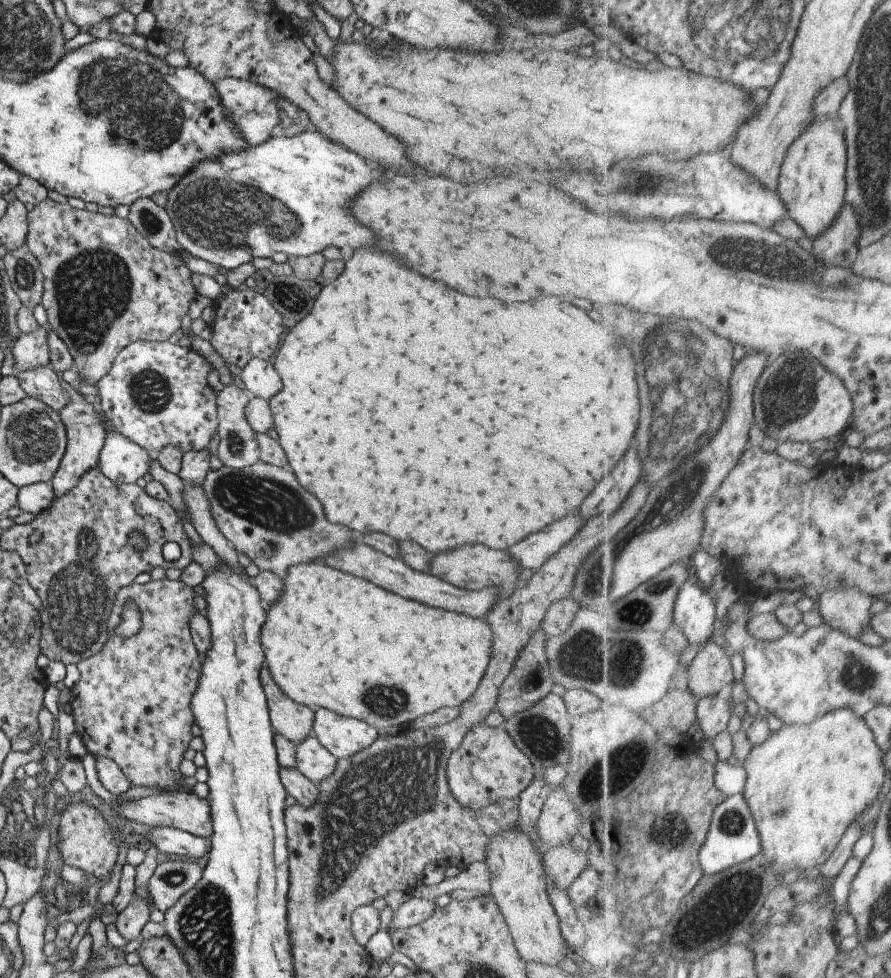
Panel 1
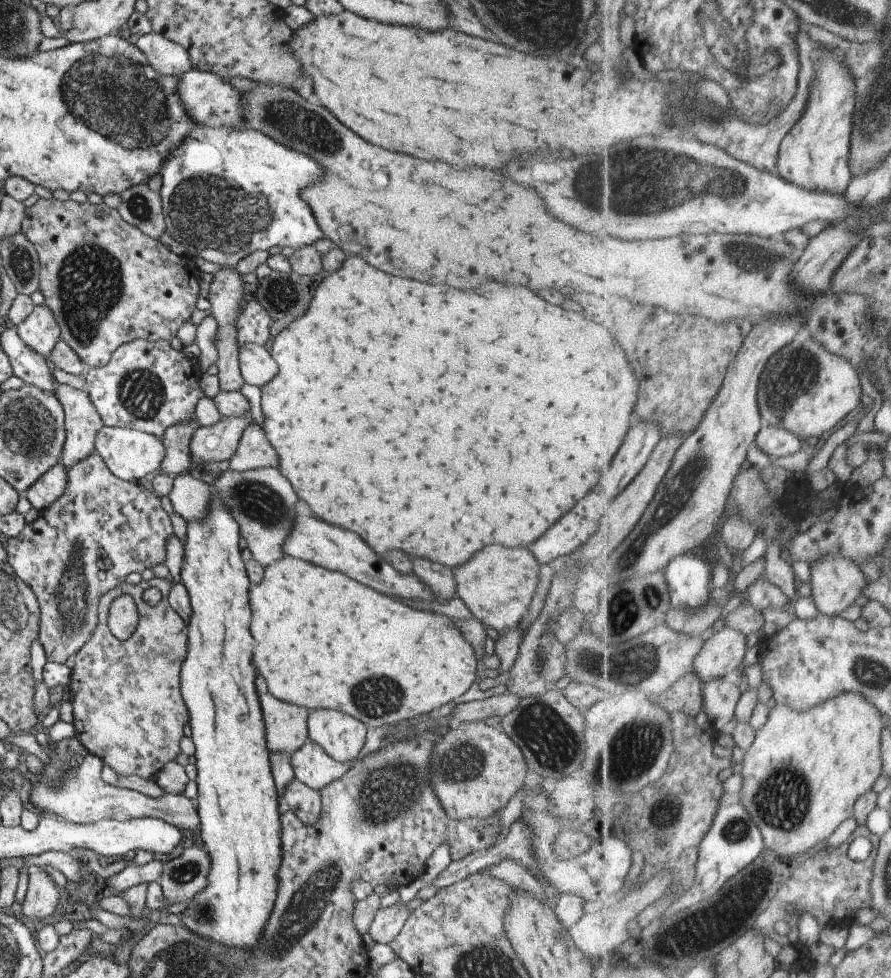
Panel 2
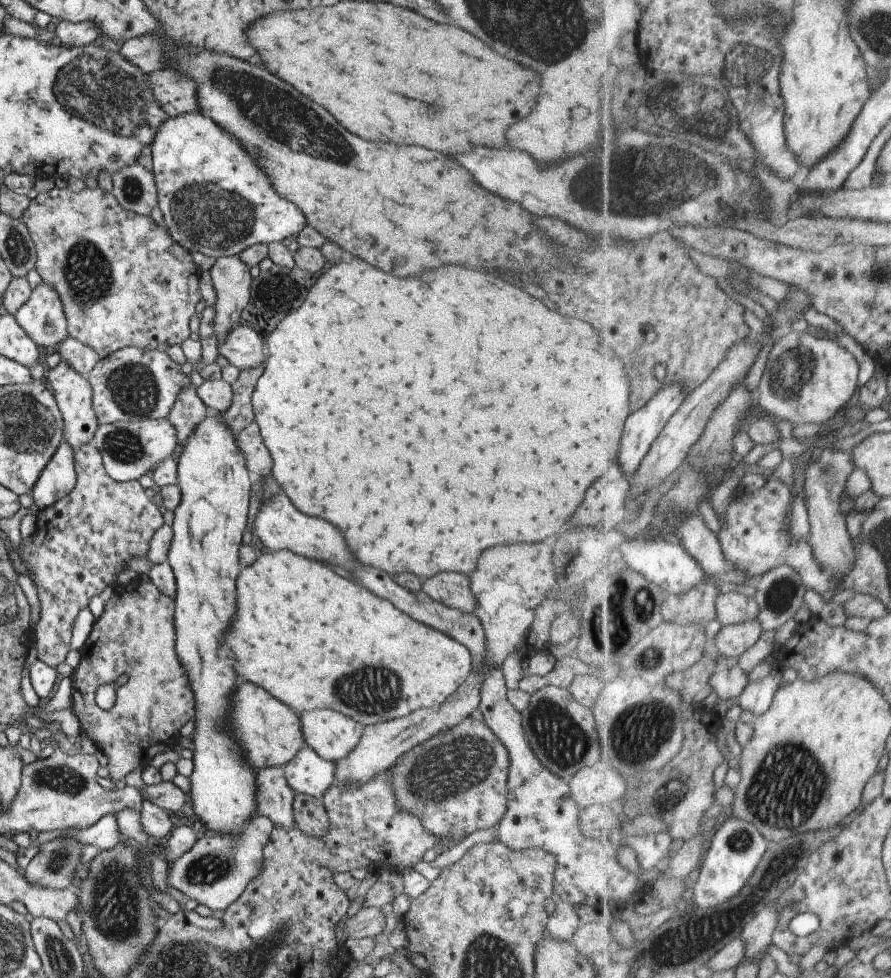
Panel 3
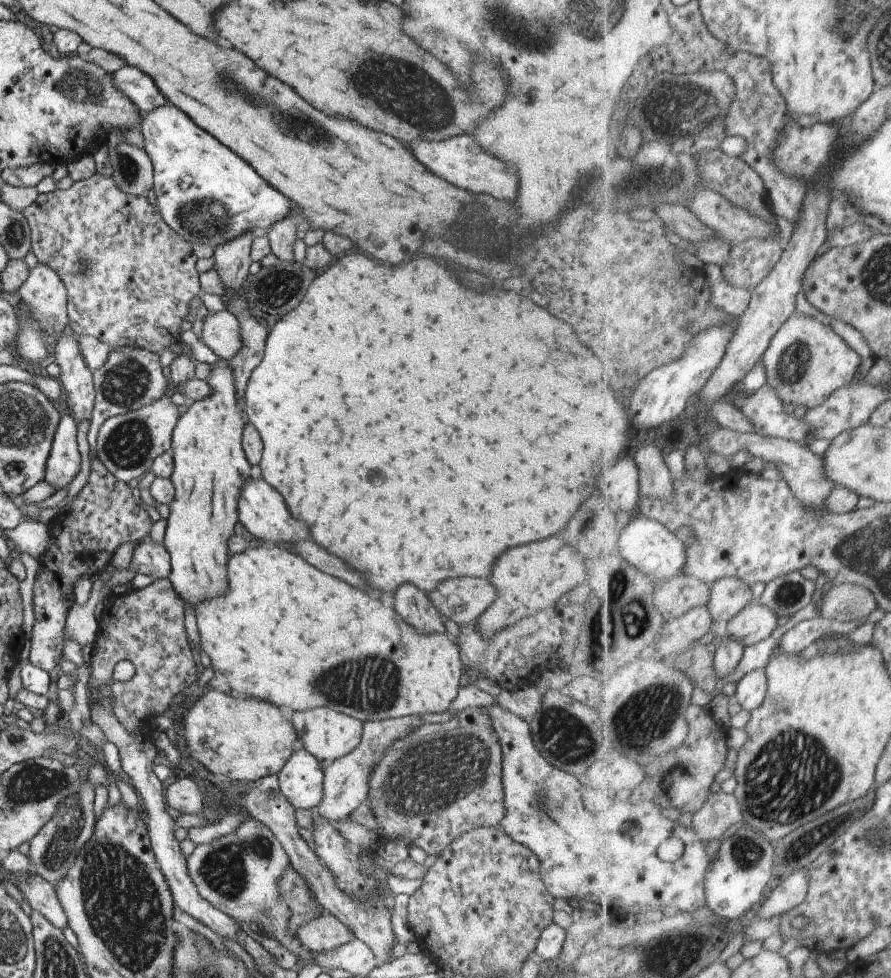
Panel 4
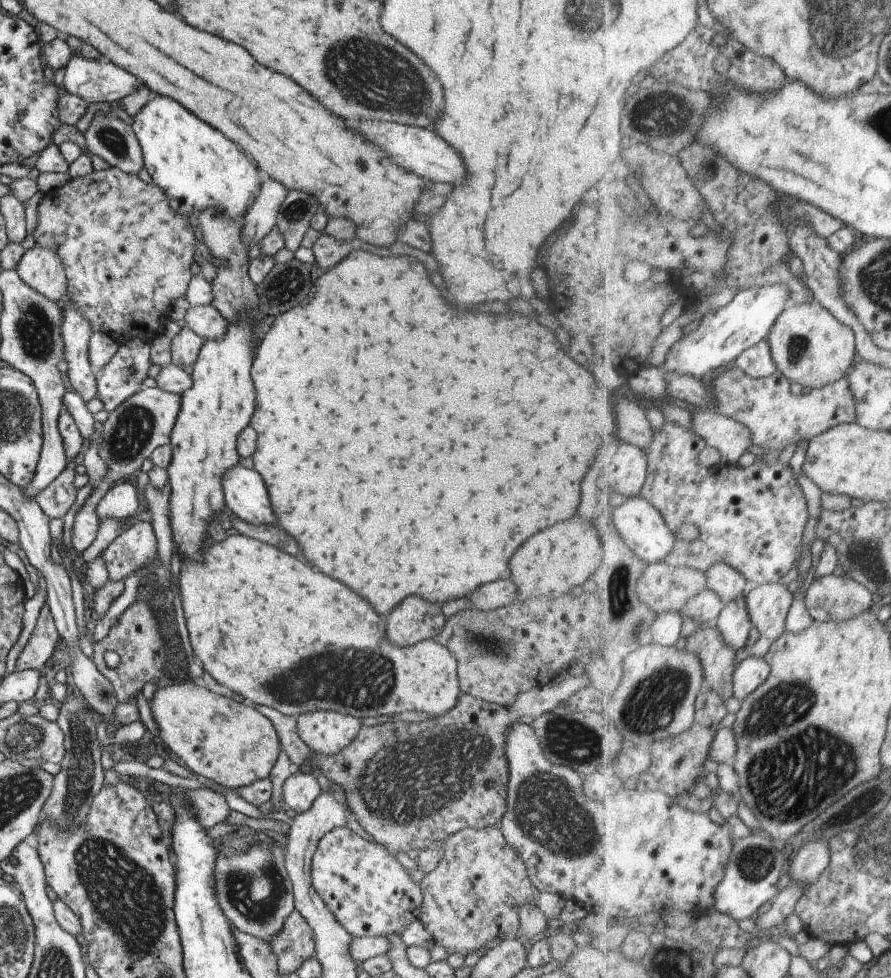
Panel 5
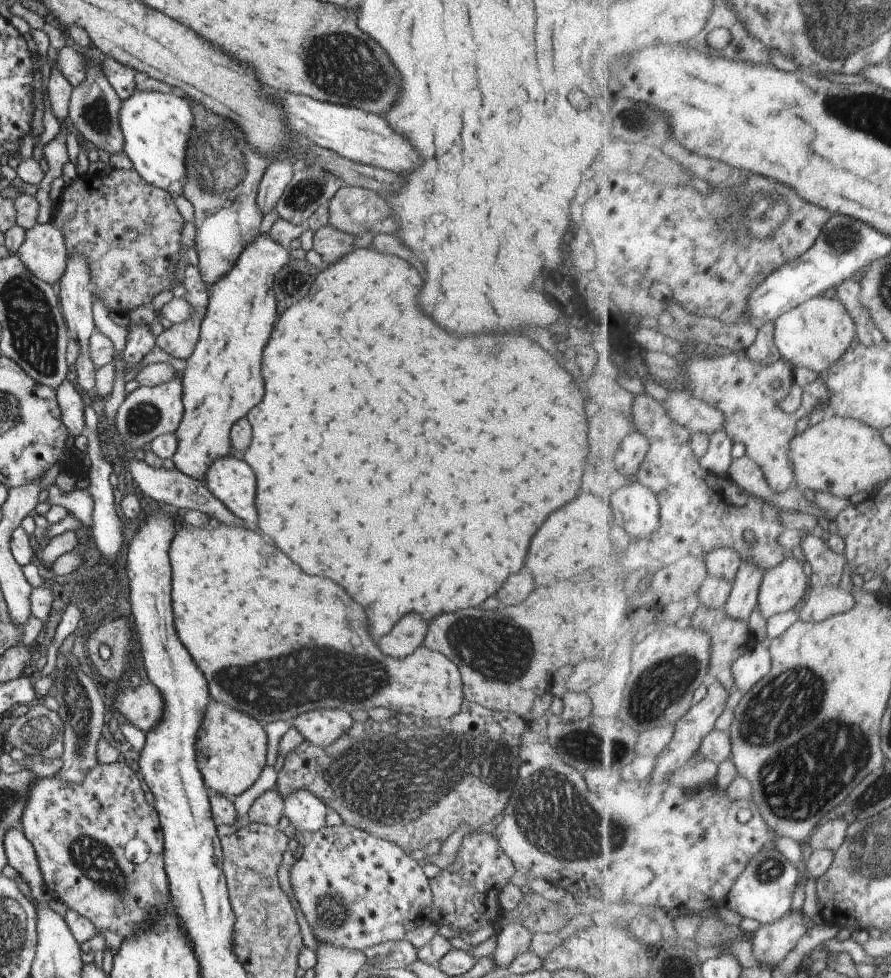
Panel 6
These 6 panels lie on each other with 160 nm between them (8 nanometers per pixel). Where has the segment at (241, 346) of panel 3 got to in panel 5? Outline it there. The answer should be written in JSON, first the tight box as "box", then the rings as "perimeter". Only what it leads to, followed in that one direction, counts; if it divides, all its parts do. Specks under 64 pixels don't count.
{"box":[183,306,226,340],"perimeter":[[[189,306],[185,310],[183,321],[187,329],[205,340],[219,340],[225,334],[226,321],[220,318],[217,310],[208,306]]]}

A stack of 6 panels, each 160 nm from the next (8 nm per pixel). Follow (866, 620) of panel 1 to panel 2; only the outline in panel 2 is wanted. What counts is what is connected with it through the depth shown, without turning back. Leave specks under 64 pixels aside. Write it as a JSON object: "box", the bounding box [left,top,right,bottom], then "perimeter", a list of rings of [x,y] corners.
{"box":[811,559,870,617],"perimeter":[[[820,559],[811,568],[811,596],[821,615],[839,617],[870,584],[851,559]]]}

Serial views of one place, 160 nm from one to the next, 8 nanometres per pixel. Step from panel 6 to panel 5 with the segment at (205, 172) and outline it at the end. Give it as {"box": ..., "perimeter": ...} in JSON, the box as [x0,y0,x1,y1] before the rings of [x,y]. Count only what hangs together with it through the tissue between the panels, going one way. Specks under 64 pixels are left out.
{"box":[198,208,258,324],"perimeter":[[[215,208],[201,210],[198,214],[201,238],[209,252],[209,257],[226,261],[226,265],[215,267],[217,268],[215,277],[209,282],[211,296],[213,296],[213,300],[209,302],[209,305],[214,310],[217,310],[220,318],[223,318],[229,324],[235,324],[237,316],[241,316],[241,312],[243,314],[255,312],[255,300],[258,300],[254,286],[247,276],[249,262],[247,252],[249,246],[241,240],[243,216],[239,216],[239,218],[226,218],[223,212],[215,213]]]}

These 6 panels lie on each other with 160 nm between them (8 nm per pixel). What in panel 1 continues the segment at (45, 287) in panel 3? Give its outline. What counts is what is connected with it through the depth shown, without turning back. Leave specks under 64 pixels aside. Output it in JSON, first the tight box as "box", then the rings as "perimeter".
{"box":[9,325,49,373],"perimeter":[[[47,325],[40,326],[35,332],[20,334],[9,346],[15,373],[37,367],[49,366],[46,332]]]}

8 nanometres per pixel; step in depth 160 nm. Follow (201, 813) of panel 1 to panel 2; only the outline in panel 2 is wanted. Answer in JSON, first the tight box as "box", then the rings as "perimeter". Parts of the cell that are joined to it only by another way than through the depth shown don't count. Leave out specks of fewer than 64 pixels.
{"box":[29,755,199,832],"perimeter":[[[85,755],[77,768],[70,770],[67,764],[63,764],[65,778],[59,788],[51,788],[51,785],[43,783],[39,777],[32,777],[31,790],[29,790],[29,802],[36,814],[56,814],[64,821],[76,825],[86,825],[95,821],[115,819],[127,822],[141,817],[151,817],[172,824],[176,829],[195,832],[199,828],[199,819],[196,806],[191,799],[179,793],[163,793],[158,797],[150,797],[141,792],[119,788],[105,784],[100,777],[102,762],[93,755]]]}

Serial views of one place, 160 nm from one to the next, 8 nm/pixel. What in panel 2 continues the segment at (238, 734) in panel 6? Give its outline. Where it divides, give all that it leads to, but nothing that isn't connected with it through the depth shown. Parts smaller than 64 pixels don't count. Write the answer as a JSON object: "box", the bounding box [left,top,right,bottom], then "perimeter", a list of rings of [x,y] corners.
{"box":[255,676,309,756],"perimeter":[[[257,676],[255,686],[261,698],[266,747],[269,752],[282,752],[289,756],[308,738],[306,718],[309,711],[267,694],[265,680],[261,676]]]}

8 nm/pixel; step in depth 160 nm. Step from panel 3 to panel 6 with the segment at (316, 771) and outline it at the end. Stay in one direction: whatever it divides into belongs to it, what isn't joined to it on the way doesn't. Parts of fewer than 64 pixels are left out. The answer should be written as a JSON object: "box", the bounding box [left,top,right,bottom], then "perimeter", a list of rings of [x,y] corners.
{"box":[282,790,329,835],"perimeter":[[[309,790],[291,792],[283,802],[282,815],[289,824],[304,835],[320,830],[325,824],[329,810]]]}

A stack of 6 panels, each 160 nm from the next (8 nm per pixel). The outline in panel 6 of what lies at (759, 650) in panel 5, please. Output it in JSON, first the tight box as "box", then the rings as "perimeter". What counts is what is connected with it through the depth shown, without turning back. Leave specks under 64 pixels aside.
{"box":[758,555,810,620],"perimeter":[[[790,555],[767,571],[759,594],[758,609],[762,617],[768,620],[777,614],[796,611],[810,584],[807,579],[802,564]]]}

